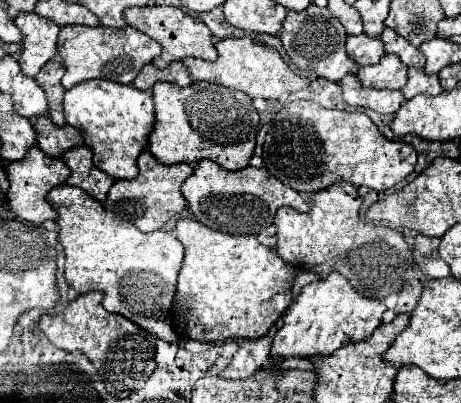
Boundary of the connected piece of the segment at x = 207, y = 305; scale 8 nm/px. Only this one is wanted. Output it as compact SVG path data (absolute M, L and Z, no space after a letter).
M178 218L174 232L186 250L172 304L172 324L178 328L178 334L186 338L198 338L200 342L224 342L230 338L242 340L266 336L274 322L292 304L290 288L298 270L292 264L284 262L274 250L262 246L256 236L222 234L192 218Z

